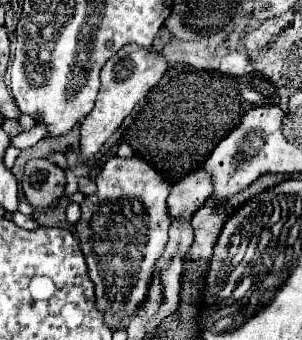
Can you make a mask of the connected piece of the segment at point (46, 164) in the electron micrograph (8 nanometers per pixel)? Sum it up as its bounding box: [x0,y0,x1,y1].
[22,159,66,209]

